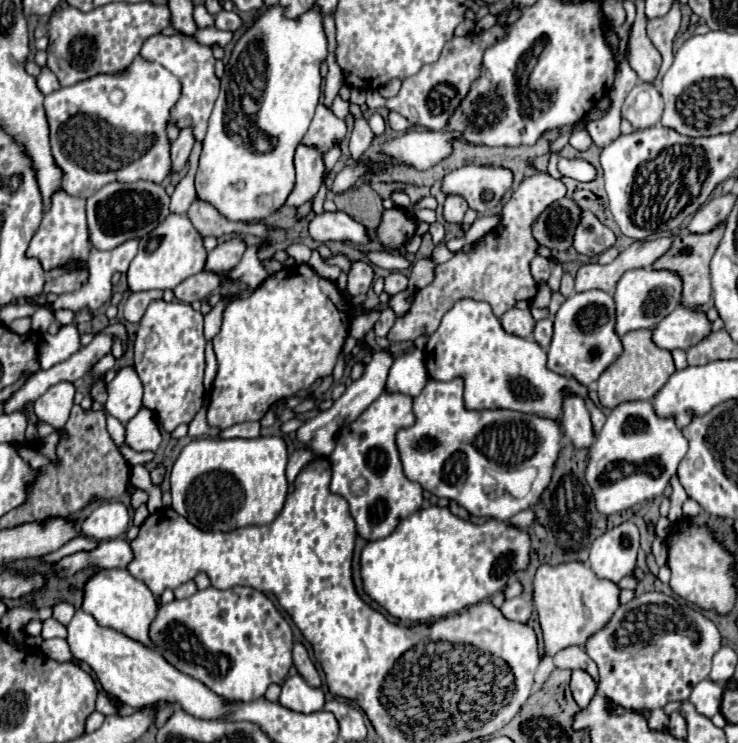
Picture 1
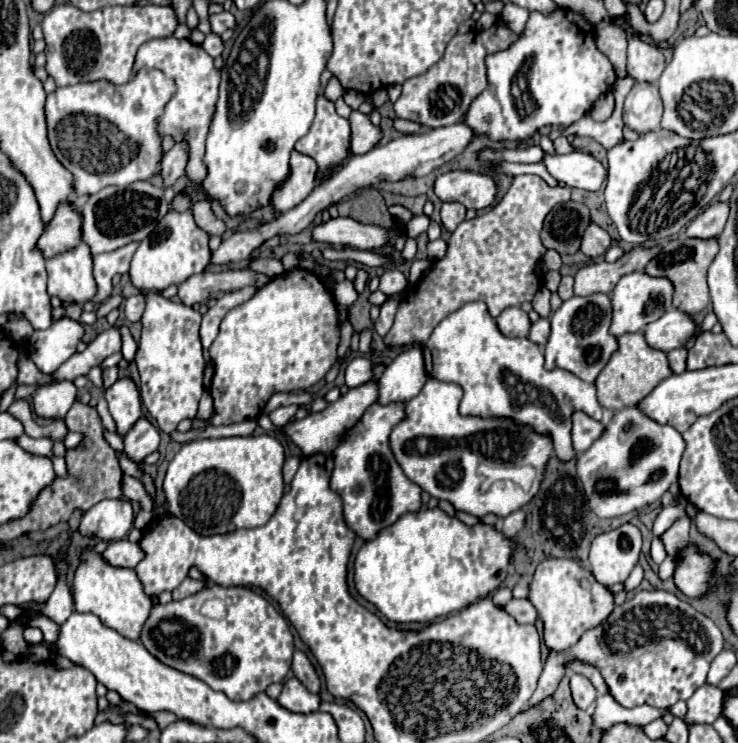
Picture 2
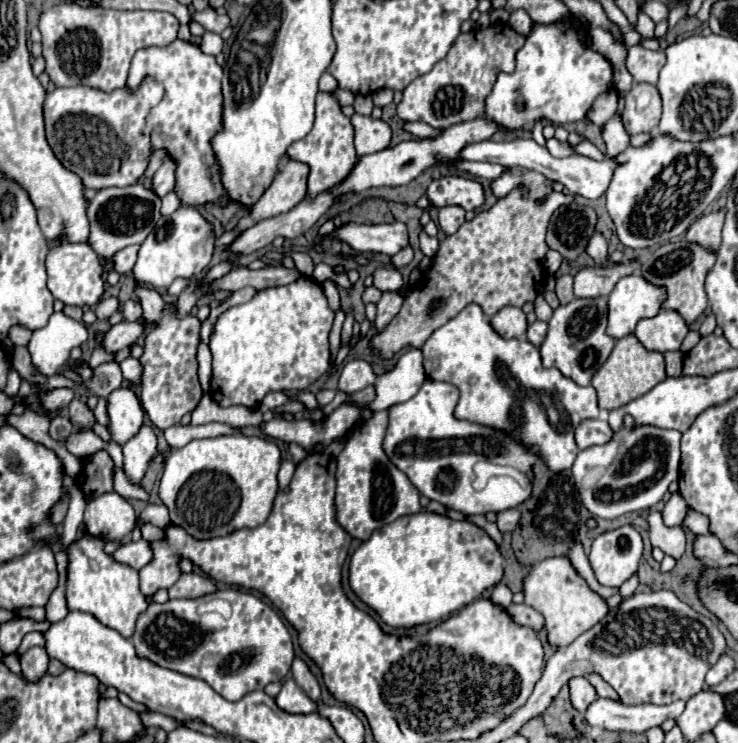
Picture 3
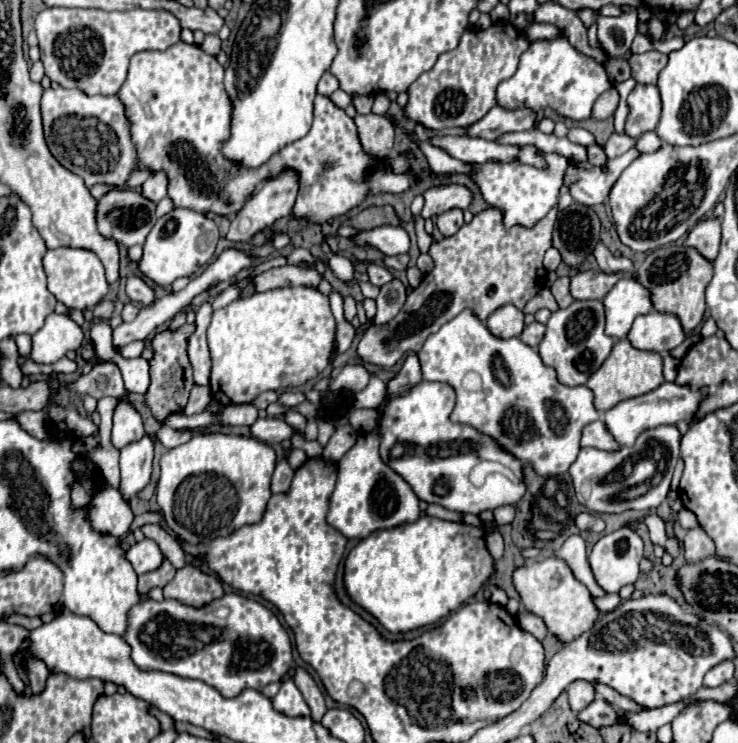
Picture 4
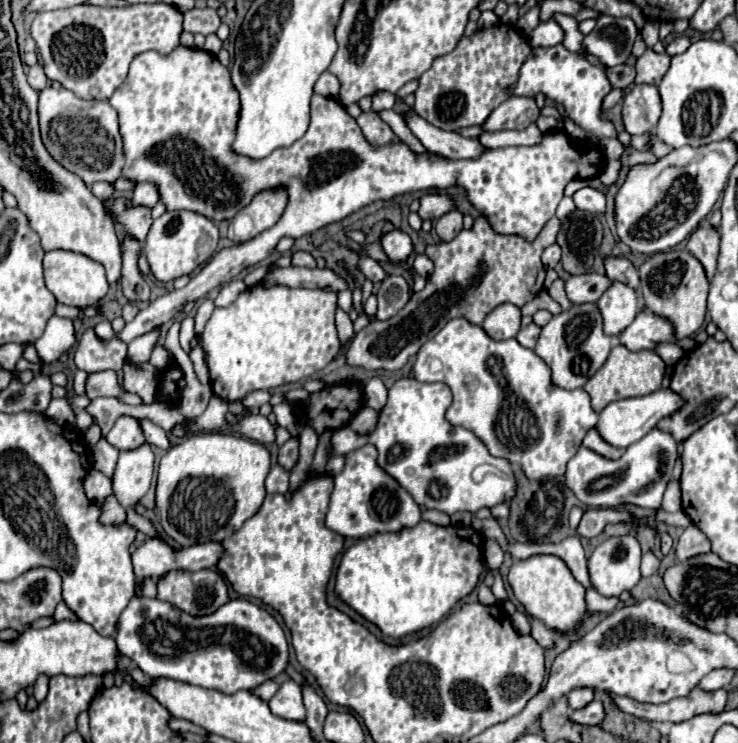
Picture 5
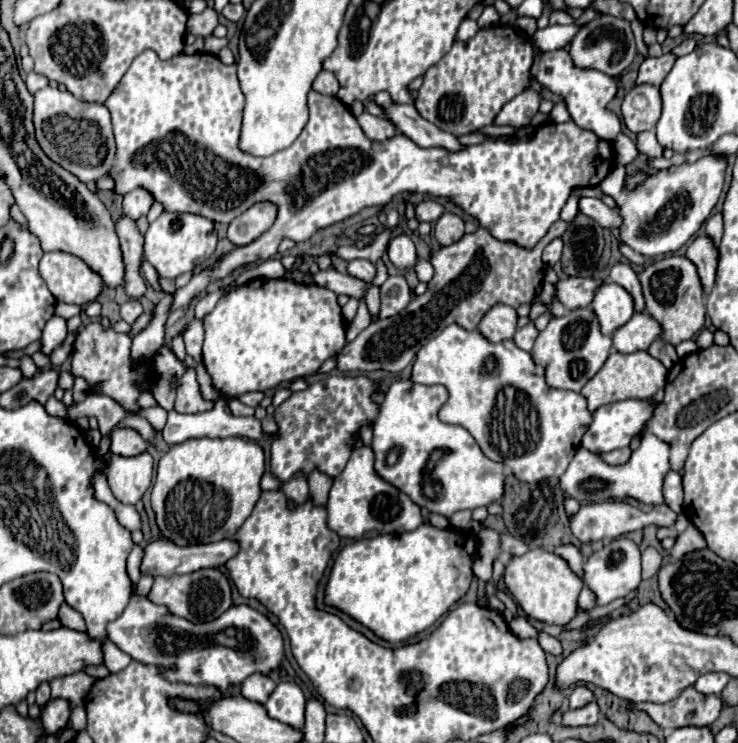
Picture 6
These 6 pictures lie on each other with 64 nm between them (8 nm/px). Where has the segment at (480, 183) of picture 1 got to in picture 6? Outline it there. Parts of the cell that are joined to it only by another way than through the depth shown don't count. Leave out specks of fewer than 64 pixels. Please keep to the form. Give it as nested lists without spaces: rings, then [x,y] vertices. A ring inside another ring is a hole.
[[[432,198],[422,200],[422,202],[416,206],[416,218],[418,218],[418,222],[434,222],[434,220],[438,220],[444,212],[446,212],[444,206],[438,204],[438,202],[432,200]]]

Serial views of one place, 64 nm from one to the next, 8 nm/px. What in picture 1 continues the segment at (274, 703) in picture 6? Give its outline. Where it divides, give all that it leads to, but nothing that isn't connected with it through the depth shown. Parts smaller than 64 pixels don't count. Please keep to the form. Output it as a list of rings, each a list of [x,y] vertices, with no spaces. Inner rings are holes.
[[[300,674],[290,676],[282,684],[280,704],[302,714],[312,714],[324,708],[324,692],[310,686]]]

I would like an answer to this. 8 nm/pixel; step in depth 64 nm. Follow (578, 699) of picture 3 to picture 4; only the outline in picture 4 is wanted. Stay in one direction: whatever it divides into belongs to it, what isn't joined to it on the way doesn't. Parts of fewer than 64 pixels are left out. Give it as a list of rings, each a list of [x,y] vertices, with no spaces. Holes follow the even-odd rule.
[[[576,680],[568,686],[568,698],[570,698],[570,708],[574,712],[580,712],[596,698],[596,692],[594,692],[594,686],[590,682]]]

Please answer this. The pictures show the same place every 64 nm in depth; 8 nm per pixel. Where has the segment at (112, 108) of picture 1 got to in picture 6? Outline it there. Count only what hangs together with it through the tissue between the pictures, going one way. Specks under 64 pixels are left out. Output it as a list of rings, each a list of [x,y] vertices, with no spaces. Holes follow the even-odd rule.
[[[46,86],[34,94],[36,138],[50,160],[78,176],[82,182],[108,178],[116,158],[116,142],[110,112],[104,104],[82,102],[68,90]]]

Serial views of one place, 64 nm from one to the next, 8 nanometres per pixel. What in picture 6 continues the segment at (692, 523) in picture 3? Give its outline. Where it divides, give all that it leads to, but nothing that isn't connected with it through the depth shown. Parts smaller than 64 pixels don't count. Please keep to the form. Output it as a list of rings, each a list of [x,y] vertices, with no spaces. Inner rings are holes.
[[[608,500],[608,502],[600,502],[600,504],[582,504],[578,514],[570,518],[570,528],[572,534],[580,540],[580,542],[594,542],[594,540],[604,540],[604,538],[618,538],[622,534],[634,532],[634,530],[642,530],[650,524],[656,526],[672,526],[678,520],[678,514],[674,514],[666,504],[658,504],[652,508],[652,512],[642,512],[626,502],[620,500]]]

